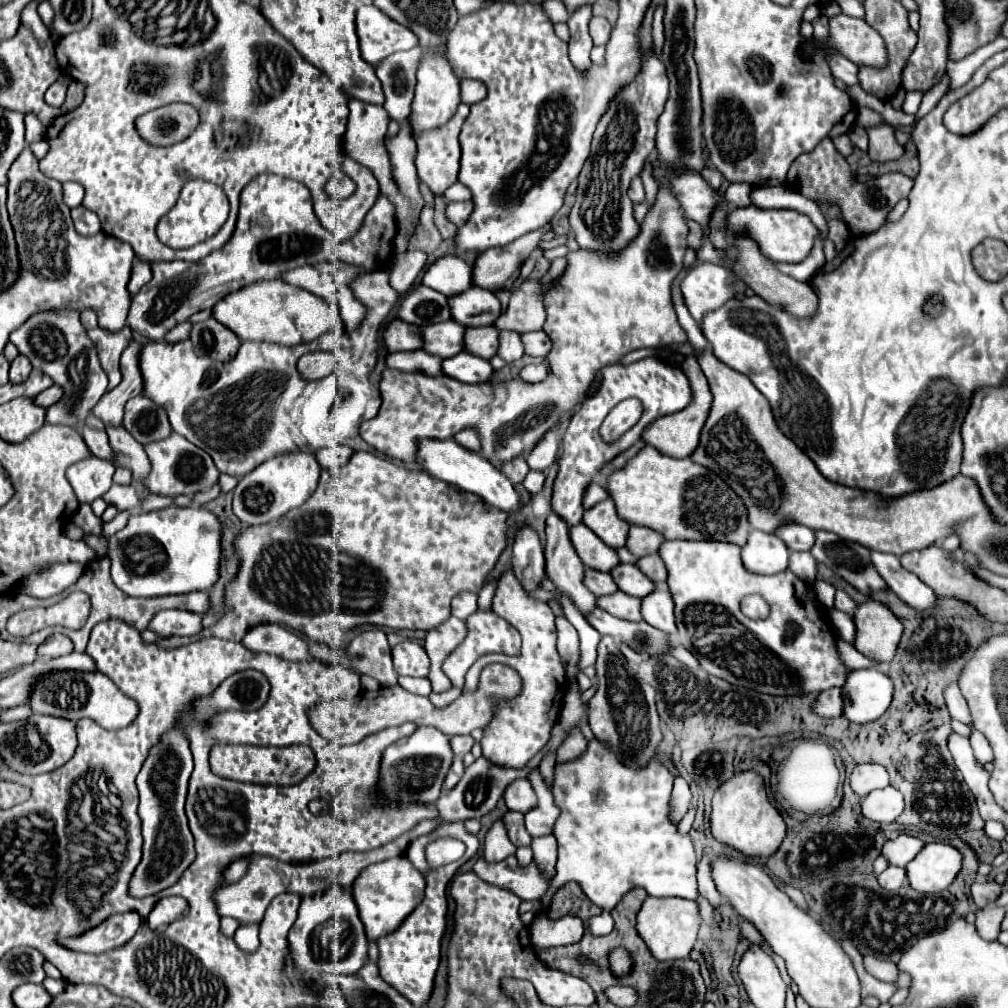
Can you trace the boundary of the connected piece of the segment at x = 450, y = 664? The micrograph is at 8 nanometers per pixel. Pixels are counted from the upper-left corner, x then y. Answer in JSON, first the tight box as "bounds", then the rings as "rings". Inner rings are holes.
{"bounds":[442,611,520,689],"rings":[[[476,611],[474,615],[470,615],[470,619],[466,619],[468,623],[468,637],[448,655],[448,659],[442,665],[442,671],[448,675],[448,679],[452,681],[454,687],[462,689],[464,687],[464,675],[466,671],[472,667],[472,663],[476,659],[480,659],[486,653],[504,653],[504,655],[518,655],[520,653],[520,633],[506,623],[504,619],[498,619],[492,611]]]}

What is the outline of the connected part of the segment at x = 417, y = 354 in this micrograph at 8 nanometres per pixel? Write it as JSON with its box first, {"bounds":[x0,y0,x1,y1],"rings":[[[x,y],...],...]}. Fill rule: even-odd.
{"bounds":[386,351,442,375],"rings":[[[398,351],[386,355],[386,367],[398,369],[398,371],[412,371],[412,373],[424,373],[424,375],[440,375],[440,363],[442,359],[434,355],[426,355],[426,351]]]}

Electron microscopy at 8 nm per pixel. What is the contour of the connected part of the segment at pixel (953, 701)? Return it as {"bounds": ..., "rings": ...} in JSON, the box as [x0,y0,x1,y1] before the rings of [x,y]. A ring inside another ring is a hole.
{"bounds":[944,685,974,729],"rings":[[[950,685],[950,687],[946,689],[944,697],[946,697],[946,707],[948,707],[950,715],[972,729],[972,727],[974,727],[974,721],[972,721],[972,715],[970,715],[970,711],[968,711],[966,699],[962,697],[958,685]]]}

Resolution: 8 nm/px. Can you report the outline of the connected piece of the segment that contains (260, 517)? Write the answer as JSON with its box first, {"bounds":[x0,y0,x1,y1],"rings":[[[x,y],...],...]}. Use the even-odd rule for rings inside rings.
{"bounds":[234,453,320,525],"rings":[[[286,453],[272,457],[244,475],[234,489],[234,513],[244,525],[264,525],[300,507],[316,491],[320,465],[312,453]]]}

